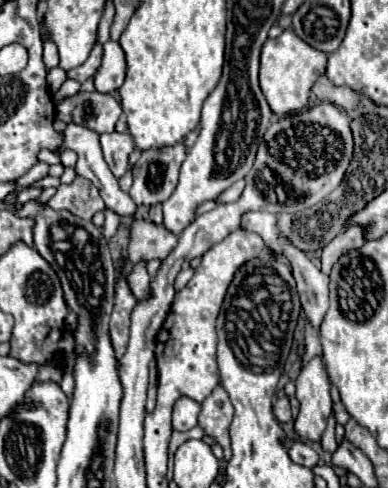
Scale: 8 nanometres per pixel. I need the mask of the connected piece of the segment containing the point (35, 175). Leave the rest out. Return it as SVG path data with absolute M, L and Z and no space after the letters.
M39 161L38 164L35 164L28 174L24 174L22 178L18 178L18 190L22 190L22 188L26 188L28 184L32 184L32 182L36 182L38 178L42 178L42 176L46 176L48 174L48 164Z

